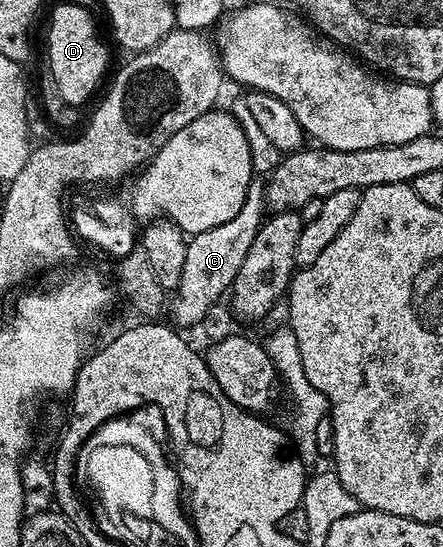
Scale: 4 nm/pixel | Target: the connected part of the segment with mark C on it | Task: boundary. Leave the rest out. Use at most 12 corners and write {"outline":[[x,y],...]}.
{"outline":[[252,178],[235,217],[188,240],[169,303],[178,328],[201,322],[236,275],[266,213]]}

